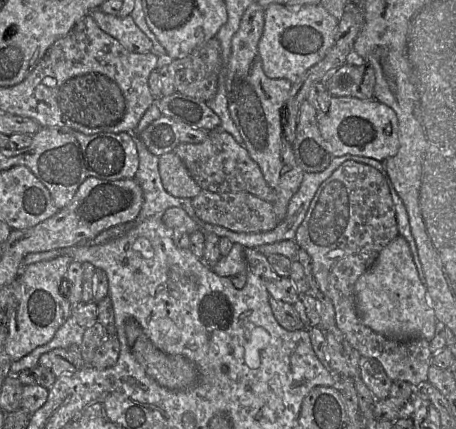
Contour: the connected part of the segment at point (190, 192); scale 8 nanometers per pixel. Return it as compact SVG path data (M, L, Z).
M172 151L159 156L159 174L164 189L174 197L193 199L202 191Z

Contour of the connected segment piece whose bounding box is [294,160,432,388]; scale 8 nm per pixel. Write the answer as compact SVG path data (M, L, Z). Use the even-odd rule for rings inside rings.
M347 160L319 186L294 241L310 256L319 289L333 303L336 327L350 345L361 356L378 360L392 381L406 381L417 388L428 382L432 356L429 342L387 338L365 326L355 306L356 281L398 235L395 207L385 178L371 166Z

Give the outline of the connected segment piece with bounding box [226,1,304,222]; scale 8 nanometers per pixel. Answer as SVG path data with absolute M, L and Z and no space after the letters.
M256 1L244 12L233 36L231 55L226 66L226 96L231 118L239 130L250 157L258 164L267 184L275 191L273 209L279 222L287 213L291 198L297 193L304 171L294 156L293 146L283 135L283 110L292 89L287 79L272 79L265 75L259 54L259 41L265 23L265 7Z

